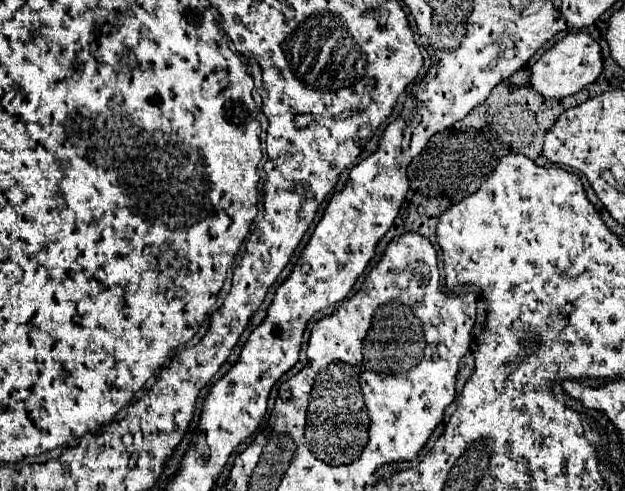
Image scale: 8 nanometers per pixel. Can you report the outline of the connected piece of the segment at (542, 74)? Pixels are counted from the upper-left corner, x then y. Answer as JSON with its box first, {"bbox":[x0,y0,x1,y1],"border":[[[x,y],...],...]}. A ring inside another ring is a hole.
{"bbox":[531,34,603,98],"border":[[[567,34],[555,46],[551,46],[531,68],[531,86],[545,98],[565,98],[577,94],[587,84],[595,82],[603,70],[601,48],[599,44],[587,34]]]}

